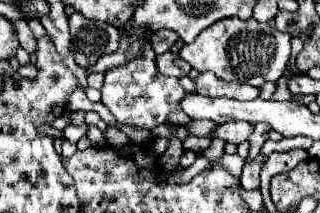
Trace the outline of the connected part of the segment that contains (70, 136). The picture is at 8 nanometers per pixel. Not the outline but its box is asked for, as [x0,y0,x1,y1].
[62,125,88,143]

